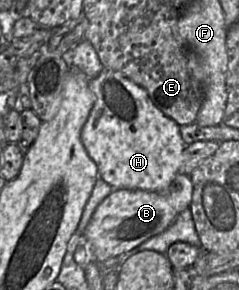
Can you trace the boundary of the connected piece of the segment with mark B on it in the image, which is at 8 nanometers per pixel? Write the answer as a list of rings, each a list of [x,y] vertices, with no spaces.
[[[179,173],[168,188],[160,192],[113,189],[98,205],[83,233],[96,262],[126,253],[165,231],[178,214],[189,207],[192,194],[193,184],[190,178]]]

